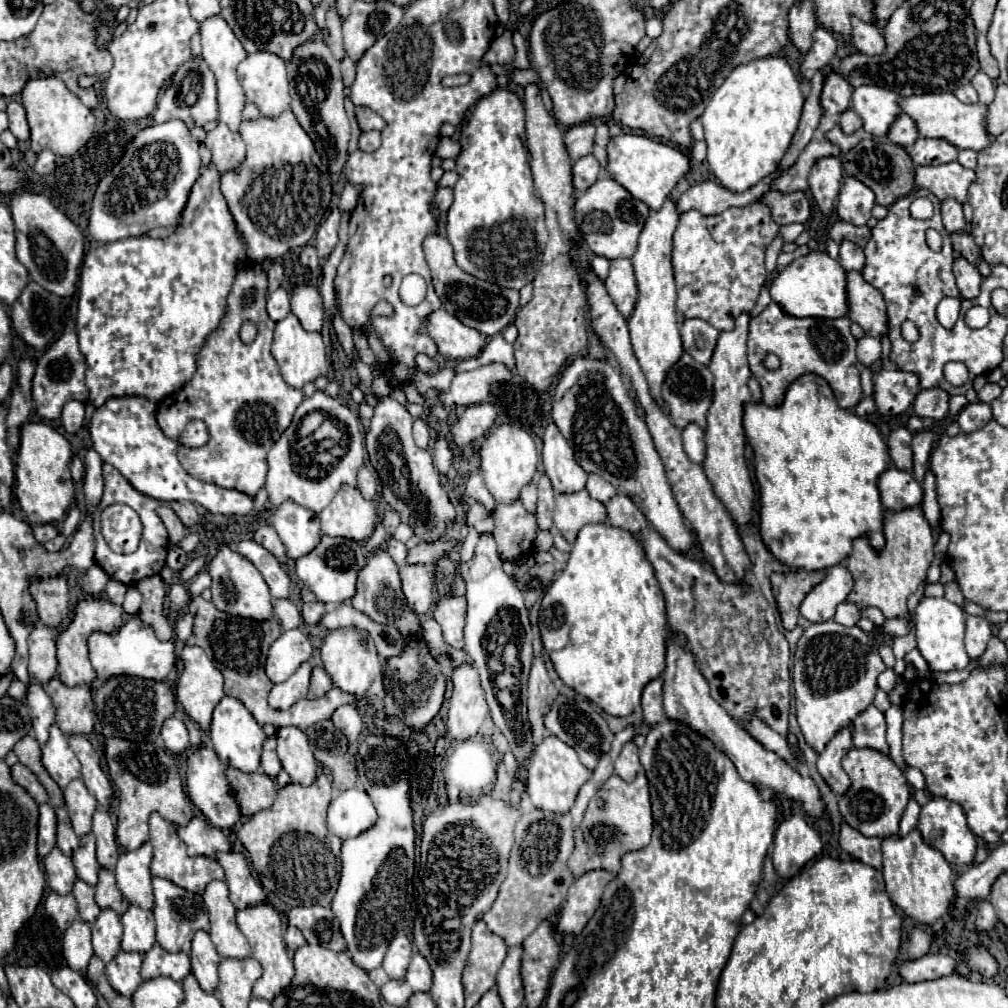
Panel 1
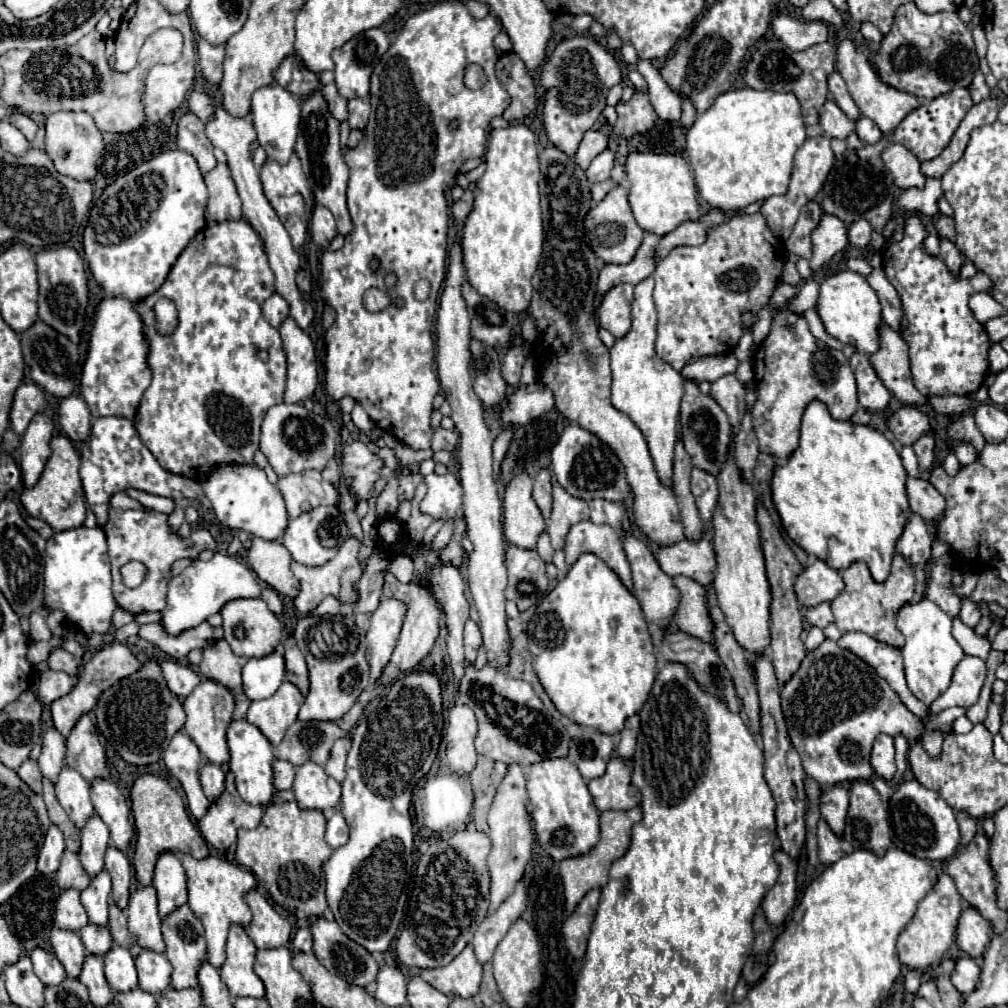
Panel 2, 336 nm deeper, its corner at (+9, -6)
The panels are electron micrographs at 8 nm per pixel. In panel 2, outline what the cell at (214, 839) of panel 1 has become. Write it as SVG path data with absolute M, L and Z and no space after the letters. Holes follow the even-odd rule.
M184 854L182 866L186 870L186 882L188 882L188 906L204 924L204 938L208 944L208 962L220 970L226 960L226 938L228 938L230 926L240 924L246 928L252 922L252 912L244 902L244 896L250 890L256 890L258 882L248 868L230 864L228 860L220 860L214 856L196 860L190 854Z

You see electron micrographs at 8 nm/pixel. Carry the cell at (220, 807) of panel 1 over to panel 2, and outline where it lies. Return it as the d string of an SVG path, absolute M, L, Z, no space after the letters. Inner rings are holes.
M206 764L200 770L200 784L202 784L202 790L210 802L214 802L224 792L224 782L226 782L226 776L220 766Z

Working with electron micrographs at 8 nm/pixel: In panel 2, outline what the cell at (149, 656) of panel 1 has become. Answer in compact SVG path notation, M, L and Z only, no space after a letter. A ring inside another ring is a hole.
M172 660L162 662L162 674L166 678L170 692L174 692L180 698L186 698L200 684L200 676L192 668Z

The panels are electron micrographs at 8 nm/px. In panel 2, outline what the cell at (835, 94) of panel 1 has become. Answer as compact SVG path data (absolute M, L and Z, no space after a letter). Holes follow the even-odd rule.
M828 100L820 110L820 126L826 136L846 140L848 134L854 132L854 122L834 104L834 100Z

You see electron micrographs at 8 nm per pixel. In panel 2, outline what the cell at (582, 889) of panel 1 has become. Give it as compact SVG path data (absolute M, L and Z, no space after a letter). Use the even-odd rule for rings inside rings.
M598 888L590 890L584 896L584 900L578 904L576 912L562 926L562 936L564 936L566 948L576 960L584 958L588 936L590 936L590 926L594 922L596 908L598 908L598 900L600 900L600 890Z

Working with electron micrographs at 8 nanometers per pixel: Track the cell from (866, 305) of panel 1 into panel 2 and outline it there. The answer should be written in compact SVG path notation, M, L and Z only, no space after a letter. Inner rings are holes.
M884 326L880 336L880 350L870 356L878 378L886 384L886 388L902 402L910 406L920 406L928 402L928 396L920 394L914 386L910 372L910 356L908 344L902 340L898 332Z

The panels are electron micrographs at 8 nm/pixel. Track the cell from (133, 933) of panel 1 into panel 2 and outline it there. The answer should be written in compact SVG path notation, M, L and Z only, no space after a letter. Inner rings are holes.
M144 950L136 958L136 970L138 970L138 980L142 990L154 996L162 996L170 988L172 964L166 960L164 954Z

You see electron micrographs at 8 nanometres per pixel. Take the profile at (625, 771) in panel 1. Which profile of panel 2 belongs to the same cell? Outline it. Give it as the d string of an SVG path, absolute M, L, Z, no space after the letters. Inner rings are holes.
M620 758L608 762L606 774L588 782L588 790L594 798L594 806L600 812L606 810L630 810L640 806L640 792L630 782L630 770Z

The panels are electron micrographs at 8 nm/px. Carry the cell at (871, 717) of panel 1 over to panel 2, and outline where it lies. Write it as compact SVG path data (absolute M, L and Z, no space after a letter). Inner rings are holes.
M882 734L876 738L872 748L872 766L874 766L874 772L884 780L892 780L892 776L896 774L894 740L890 736Z

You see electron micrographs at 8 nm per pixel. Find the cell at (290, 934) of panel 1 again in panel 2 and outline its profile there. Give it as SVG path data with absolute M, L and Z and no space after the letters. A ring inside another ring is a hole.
M298 928L294 938L292 938L292 946L300 952L312 952L312 934L308 928Z

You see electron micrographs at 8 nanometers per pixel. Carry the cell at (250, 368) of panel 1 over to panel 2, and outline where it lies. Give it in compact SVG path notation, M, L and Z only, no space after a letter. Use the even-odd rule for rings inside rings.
M232 220L232 222L220 222L214 226L204 228L202 232L198 232L194 236L194 240L186 246L186 250L180 254L180 258L176 260L176 264L172 266L166 282L150 296L146 296L144 300L140 300L134 310L140 314L140 320L144 324L144 338L148 342L148 356L146 356L146 364L152 370L152 384L148 386L148 390L144 392L138 412L136 412L136 420L134 426L140 434L140 440L148 446L148 450L154 454L154 458L170 472L192 478L202 482L208 472L212 468L216 468L218 464L254 464L254 452L258 450L258 440L260 440L260 424L262 424L262 416L266 414L266 408L270 408L270 404L280 404L282 396L284 396L284 386L286 386L286 354L282 350L282 340L276 328L272 328L264 316L262 316L262 302L272 296L276 292L274 288L274 272L268 264L268 256L264 252L264 244L258 236L258 232L246 222L246 220ZM162 298L170 298L174 300L174 304L178 304L178 318L180 324L176 328L176 332L172 336L158 336L158 332L154 332L154 322L152 322L152 306ZM266 350L268 358L260 360L258 352Z

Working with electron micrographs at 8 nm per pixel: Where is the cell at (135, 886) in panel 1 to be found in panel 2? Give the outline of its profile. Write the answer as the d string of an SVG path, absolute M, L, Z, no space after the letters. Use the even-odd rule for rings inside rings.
M146 886L132 892L128 904L128 928L140 948L160 954L166 950L160 924L162 920L158 916L156 890L152 886Z

